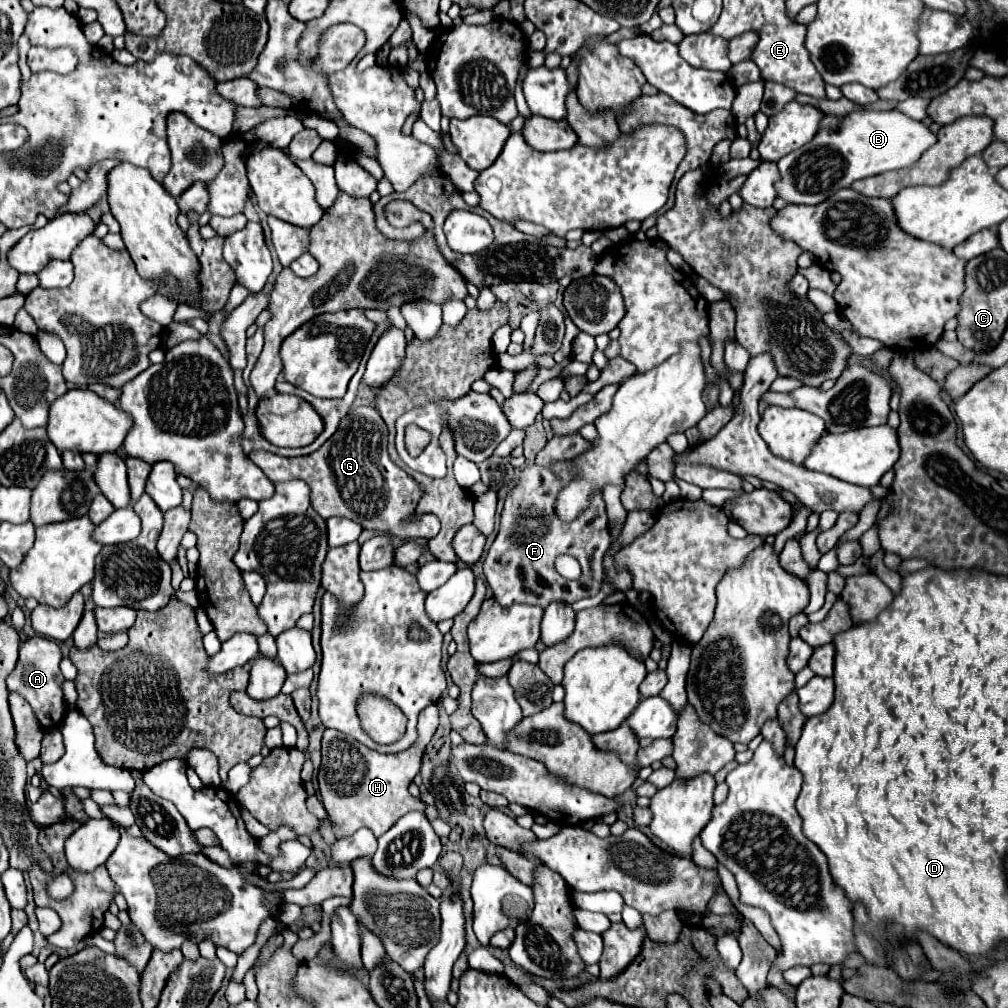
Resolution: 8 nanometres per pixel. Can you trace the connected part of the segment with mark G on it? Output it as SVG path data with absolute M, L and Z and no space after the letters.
M373 407L351 409L341 421L333 439L311 455L281 457L269 451L251 451L249 459L273 481L303 479L311 487L313 509L323 517L345 517L357 521L363 529L389 533L397 537L431 539L439 531L435 515L415 517L421 489L413 477L401 471L387 453L387 427Z

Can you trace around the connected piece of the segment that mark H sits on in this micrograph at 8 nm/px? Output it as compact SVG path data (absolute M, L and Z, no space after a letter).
M429 705L419 715L419 739L413 747L401 753L377 753L351 737L325 729L323 735L323 763L319 769L319 791L321 801L335 827L335 837L353 835L357 829L367 827L373 835L381 837L401 815L409 811L425 811L425 805L413 797L407 787L421 769L421 757L425 745L431 741L439 725L439 707Z

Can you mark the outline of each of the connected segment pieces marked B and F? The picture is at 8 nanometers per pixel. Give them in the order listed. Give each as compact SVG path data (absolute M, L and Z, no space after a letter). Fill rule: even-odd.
M897 109L853 111L841 121L837 131L819 131L801 149L791 151L777 161L781 171L781 181L777 183L779 197L787 199L789 203L817 205L839 189L851 187L851 183L857 179L911 167L935 141L937 137L927 125Z
M565 461L555 463L551 469L529 465L523 467L515 489L505 499L499 535L483 563L487 583L495 593L493 599L501 607L511 607L515 603L547 607L551 601L571 605L583 597L593 597L601 589L601 561L611 547L605 501L601 495L597 495L585 515L579 515L573 523L561 523L557 515L553 515L553 499L557 499L557 491L565 487L565 483L569 483ZM559 555L571 555L581 563L583 573L579 579L569 581L557 573L555 559Z

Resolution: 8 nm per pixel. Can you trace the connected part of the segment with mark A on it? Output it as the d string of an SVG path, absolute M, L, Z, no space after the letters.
M35 635L35 637L29 637L25 643L21 643L19 661L17 661L15 669L11 671L11 675L7 677L7 689L19 693L33 707L33 713L35 713L41 729L45 729L45 731L59 727L63 717L67 715L67 703L65 703L63 689L61 689L65 679L59 671L61 659L63 659L63 653L53 639Z

